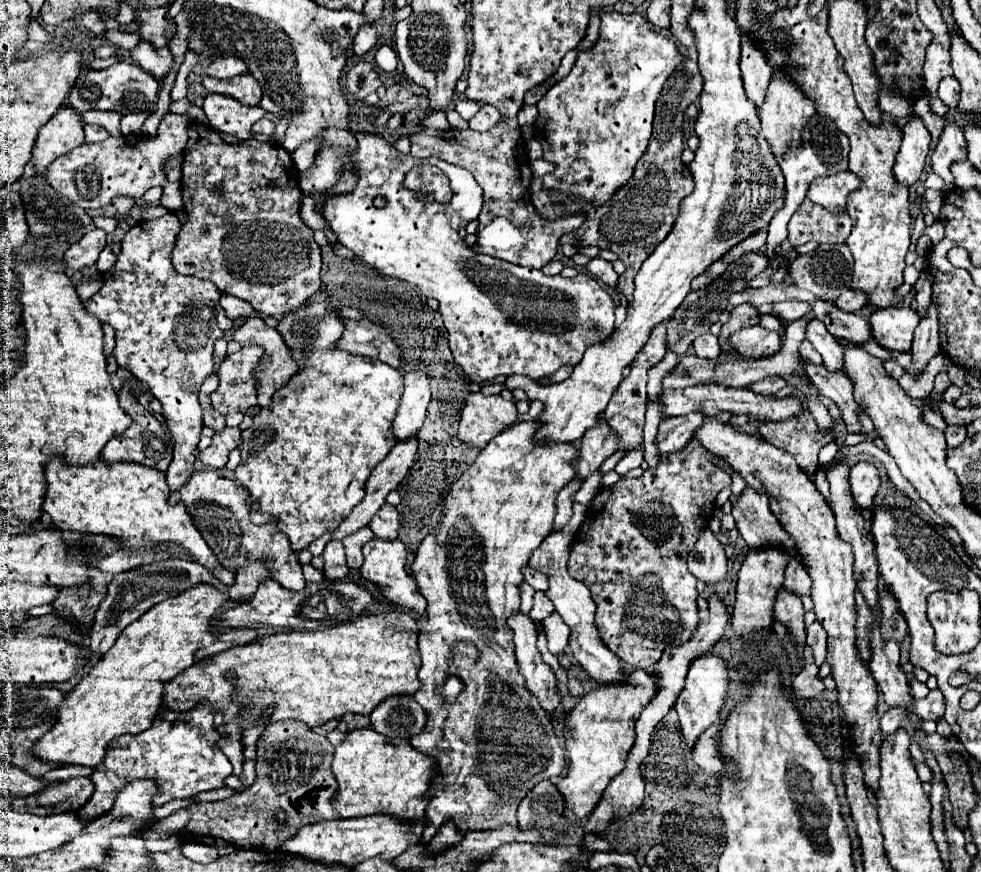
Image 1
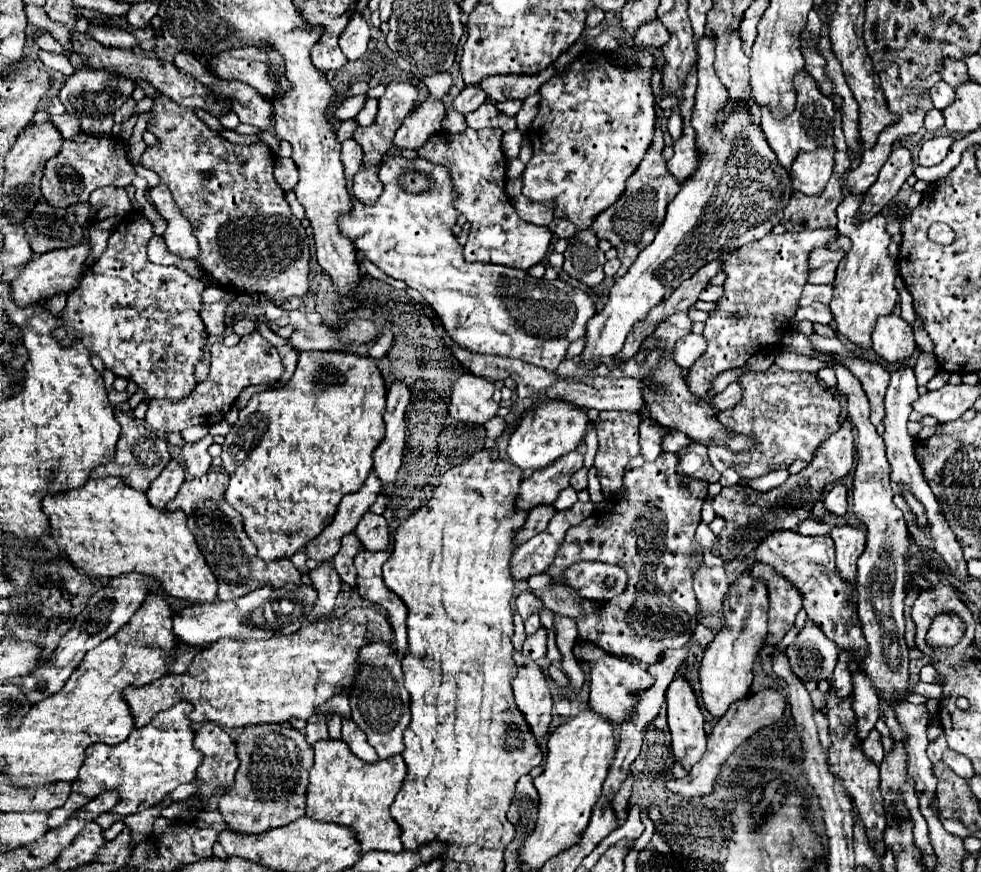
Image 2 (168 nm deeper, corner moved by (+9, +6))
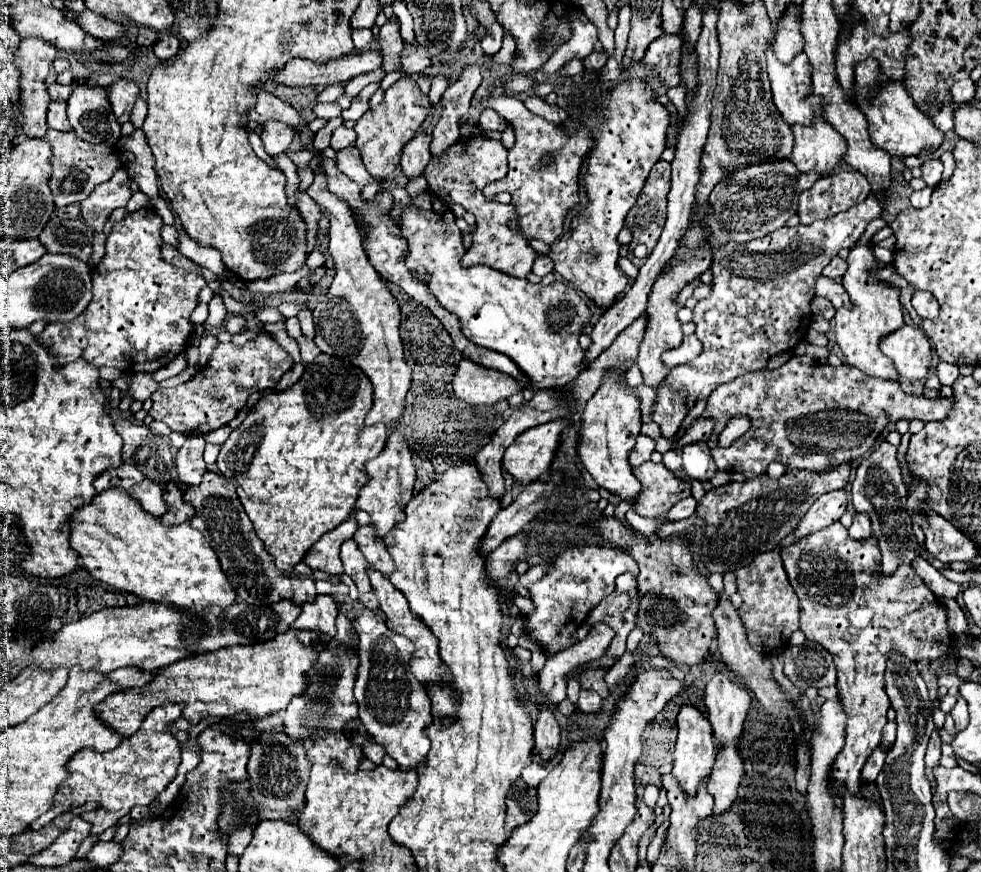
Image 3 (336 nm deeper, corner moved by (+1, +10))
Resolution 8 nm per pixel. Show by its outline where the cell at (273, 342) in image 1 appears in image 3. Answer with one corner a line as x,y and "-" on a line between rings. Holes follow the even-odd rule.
230,316
228,320
226,320
226,330
230,332
230,334
236,334
236,332
244,332
248,326
246,326
246,320
242,318
242,316

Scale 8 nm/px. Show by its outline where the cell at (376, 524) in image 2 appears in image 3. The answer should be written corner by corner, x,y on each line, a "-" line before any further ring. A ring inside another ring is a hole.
370,524
360,526
354,534
354,540
358,542
358,548
362,550
362,554
366,556
366,560
372,568
380,570
386,576
394,570
394,560
392,560
390,552
386,550
384,540
378,540
374,536
374,528
370,528

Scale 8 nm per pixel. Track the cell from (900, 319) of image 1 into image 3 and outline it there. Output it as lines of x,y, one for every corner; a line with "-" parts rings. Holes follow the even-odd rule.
906,324
890,336
882,336
880,350
892,360
898,374
910,380
926,378
930,368
930,342
918,326

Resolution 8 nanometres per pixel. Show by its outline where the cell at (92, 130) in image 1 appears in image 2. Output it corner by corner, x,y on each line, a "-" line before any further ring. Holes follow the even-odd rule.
70,114
52,116
52,118
50,118
50,122
58,128
58,132
62,134
62,138
74,138
76,134
80,134
78,120
74,120
74,116
70,116

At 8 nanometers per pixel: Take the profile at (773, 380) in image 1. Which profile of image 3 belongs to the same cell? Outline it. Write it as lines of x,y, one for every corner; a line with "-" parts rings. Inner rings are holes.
698,416
694,420
694,424
684,432
684,436
678,440
678,444
674,448
682,448
682,446
692,444
696,440
708,440
710,434
712,434
712,428
714,428
714,420
704,418
704,416

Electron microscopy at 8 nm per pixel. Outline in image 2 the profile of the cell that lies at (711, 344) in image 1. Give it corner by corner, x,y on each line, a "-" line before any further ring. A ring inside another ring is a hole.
686,334
674,346
674,360
680,368
690,368
706,350
706,340
700,334

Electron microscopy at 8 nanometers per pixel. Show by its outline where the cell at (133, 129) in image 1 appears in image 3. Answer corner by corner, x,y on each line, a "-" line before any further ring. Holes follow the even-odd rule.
122,78
120,82
116,82
116,86
110,88
110,102
112,102
112,110
114,116
118,118
118,122
126,122
130,120
132,114
132,106
138,98
138,86
132,78

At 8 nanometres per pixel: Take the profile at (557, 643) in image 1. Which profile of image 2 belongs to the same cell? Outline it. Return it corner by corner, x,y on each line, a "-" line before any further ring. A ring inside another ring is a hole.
540,628
536,634
528,636
528,638
526,638
526,642
524,642
522,652
524,652
526,656
534,658
534,660
538,660
538,658
546,656
546,630
544,630
544,628

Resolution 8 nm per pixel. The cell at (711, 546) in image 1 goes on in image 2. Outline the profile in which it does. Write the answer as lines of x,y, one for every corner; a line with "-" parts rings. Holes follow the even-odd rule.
704,564
698,568
698,574
694,576
694,592
706,616
722,618
722,602
728,586
724,568
706,568

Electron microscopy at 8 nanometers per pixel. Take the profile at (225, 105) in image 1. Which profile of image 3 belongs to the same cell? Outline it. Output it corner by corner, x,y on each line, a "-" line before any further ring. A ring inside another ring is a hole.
282,154
282,156
274,156
272,158
274,160
274,164
286,174
286,178
288,178
288,184
286,184
286,194
288,194
288,202
292,204
292,208
296,208
296,200
294,200
294,188
296,188
296,184
298,184
298,176
296,176
296,166
294,166
294,162
286,156
286,154

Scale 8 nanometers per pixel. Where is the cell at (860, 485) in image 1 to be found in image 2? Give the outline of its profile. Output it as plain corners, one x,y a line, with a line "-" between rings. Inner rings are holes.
836,484
832,490
828,490
824,496
822,496
822,506
836,514
836,516
844,516
846,514
846,508
848,508
848,490
840,484

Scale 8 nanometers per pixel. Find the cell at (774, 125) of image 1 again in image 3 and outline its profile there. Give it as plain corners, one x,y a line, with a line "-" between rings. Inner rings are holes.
790,8
790,12
786,12
786,16
782,16
782,20
778,20
776,24
776,36
770,48
774,48
774,54
782,64
790,64
790,60
804,50
800,10
802,8

